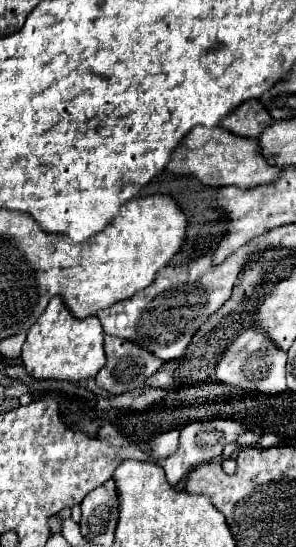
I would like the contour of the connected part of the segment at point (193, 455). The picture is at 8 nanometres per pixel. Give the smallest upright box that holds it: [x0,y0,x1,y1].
[159,418,249,486]

